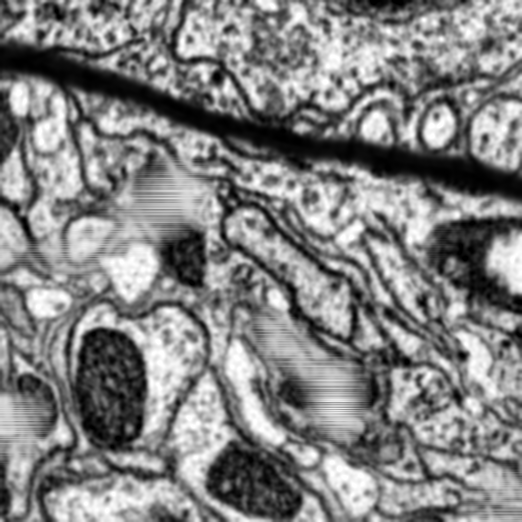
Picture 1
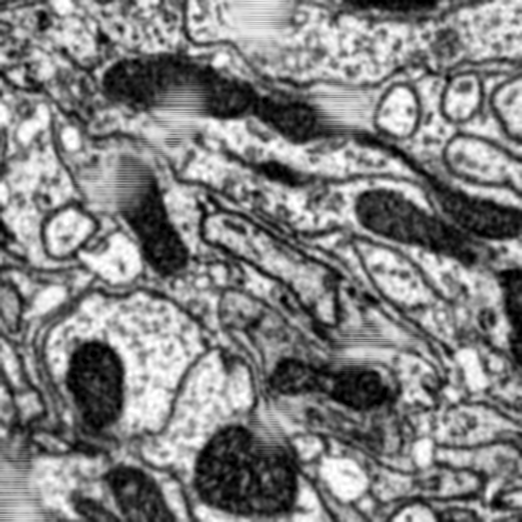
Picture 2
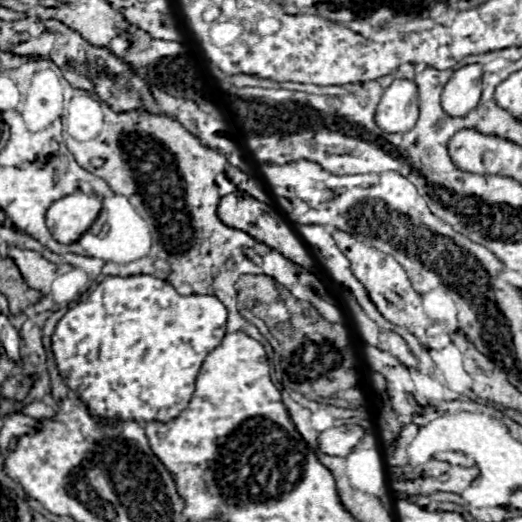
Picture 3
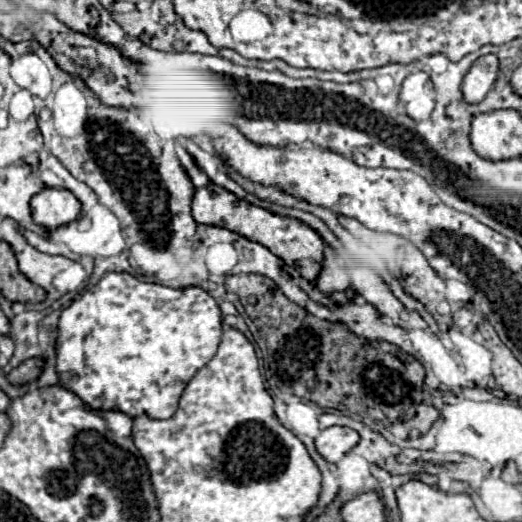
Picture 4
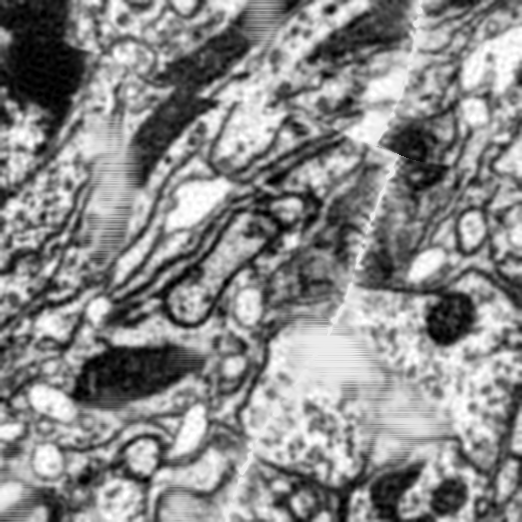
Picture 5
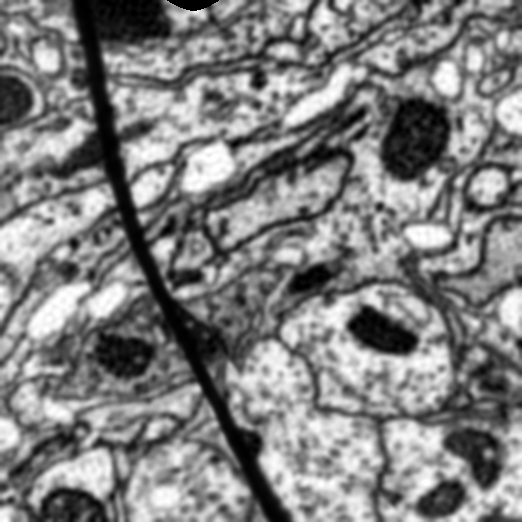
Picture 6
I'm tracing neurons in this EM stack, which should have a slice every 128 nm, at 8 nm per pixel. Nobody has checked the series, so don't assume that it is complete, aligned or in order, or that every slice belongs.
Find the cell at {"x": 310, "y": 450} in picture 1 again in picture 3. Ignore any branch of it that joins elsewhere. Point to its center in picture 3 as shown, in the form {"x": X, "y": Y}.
{"x": 339, "y": 441}

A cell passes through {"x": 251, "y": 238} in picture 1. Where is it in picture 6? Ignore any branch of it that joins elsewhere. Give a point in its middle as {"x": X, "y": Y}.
{"x": 307, "y": 189}

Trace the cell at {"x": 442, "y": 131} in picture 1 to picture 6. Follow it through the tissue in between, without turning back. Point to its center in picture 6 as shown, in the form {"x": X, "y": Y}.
{"x": 44, "y": 55}

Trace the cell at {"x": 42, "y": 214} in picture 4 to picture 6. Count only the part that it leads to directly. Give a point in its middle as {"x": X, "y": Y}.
{"x": 490, "y": 186}

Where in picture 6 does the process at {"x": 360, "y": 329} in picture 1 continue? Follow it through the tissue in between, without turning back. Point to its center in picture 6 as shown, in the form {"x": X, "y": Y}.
{"x": 198, "y": 248}

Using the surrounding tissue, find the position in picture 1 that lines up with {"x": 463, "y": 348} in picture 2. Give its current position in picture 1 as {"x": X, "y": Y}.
{"x": 458, "y": 318}

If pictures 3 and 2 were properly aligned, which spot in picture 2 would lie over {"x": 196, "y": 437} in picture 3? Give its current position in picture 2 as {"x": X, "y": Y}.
{"x": 187, "y": 440}

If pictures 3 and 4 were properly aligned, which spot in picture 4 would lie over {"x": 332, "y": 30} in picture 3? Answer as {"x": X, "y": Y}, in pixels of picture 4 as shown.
{"x": 346, "y": 25}

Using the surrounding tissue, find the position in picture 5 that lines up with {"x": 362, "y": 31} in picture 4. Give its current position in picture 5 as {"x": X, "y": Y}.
{"x": 80, "y": 107}

